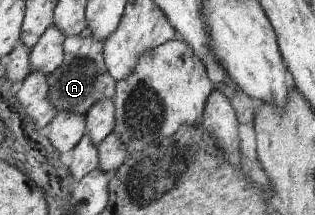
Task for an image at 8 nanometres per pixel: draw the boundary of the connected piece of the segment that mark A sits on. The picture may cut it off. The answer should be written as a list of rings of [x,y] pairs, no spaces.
[[[91,36],[66,37],[63,42],[63,62],[47,75],[49,100],[58,112],[71,110],[75,114],[86,114],[95,102],[103,98],[114,98],[117,80],[109,74],[105,66],[104,46],[105,40],[95,40]]]

